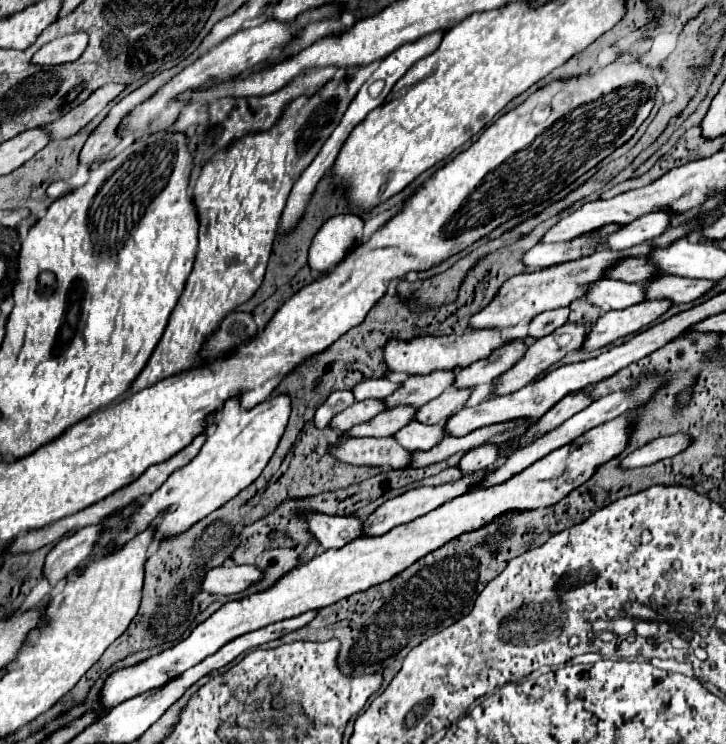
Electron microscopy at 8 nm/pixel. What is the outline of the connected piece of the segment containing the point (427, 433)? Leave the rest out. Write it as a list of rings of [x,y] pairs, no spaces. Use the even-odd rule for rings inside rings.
[[[412,421],[394,437],[396,441],[400,441],[400,445],[404,445],[404,449],[414,451],[434,447],[444,435],[446,431],[442,429],[442,425],[420,425],[420,421]]]

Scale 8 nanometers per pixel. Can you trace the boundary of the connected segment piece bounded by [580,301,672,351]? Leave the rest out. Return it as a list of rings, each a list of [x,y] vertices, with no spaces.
[[[644,301],[640,305],[630,305],[628,309],[604,313],[592,325],[588,337],[584,337],[584,345],[580,347],[580,351],[596,351],[620,337],[640,331],[642,327],[658,319],[670,305],[670,301]]]

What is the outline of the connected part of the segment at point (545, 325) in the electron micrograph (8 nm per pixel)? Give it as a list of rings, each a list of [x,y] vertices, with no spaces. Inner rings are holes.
[[[560,307],[560,309],[552,309],[552,311],[544,311],[540,315],[536,315],[530,321],[530,331],[528,335],[534,339],[540,339],[544,335],[550,335],[552,331],[556,331],[558,327],[562,327],[568,321],[568,307]]]

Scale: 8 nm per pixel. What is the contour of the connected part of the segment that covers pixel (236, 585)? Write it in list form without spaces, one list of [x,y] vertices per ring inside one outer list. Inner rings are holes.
[[[222,565],[204,573],[200,591],[206,591],[210,595],[232,595],[244,591],[260,577],[260,571],[252,565]]]

